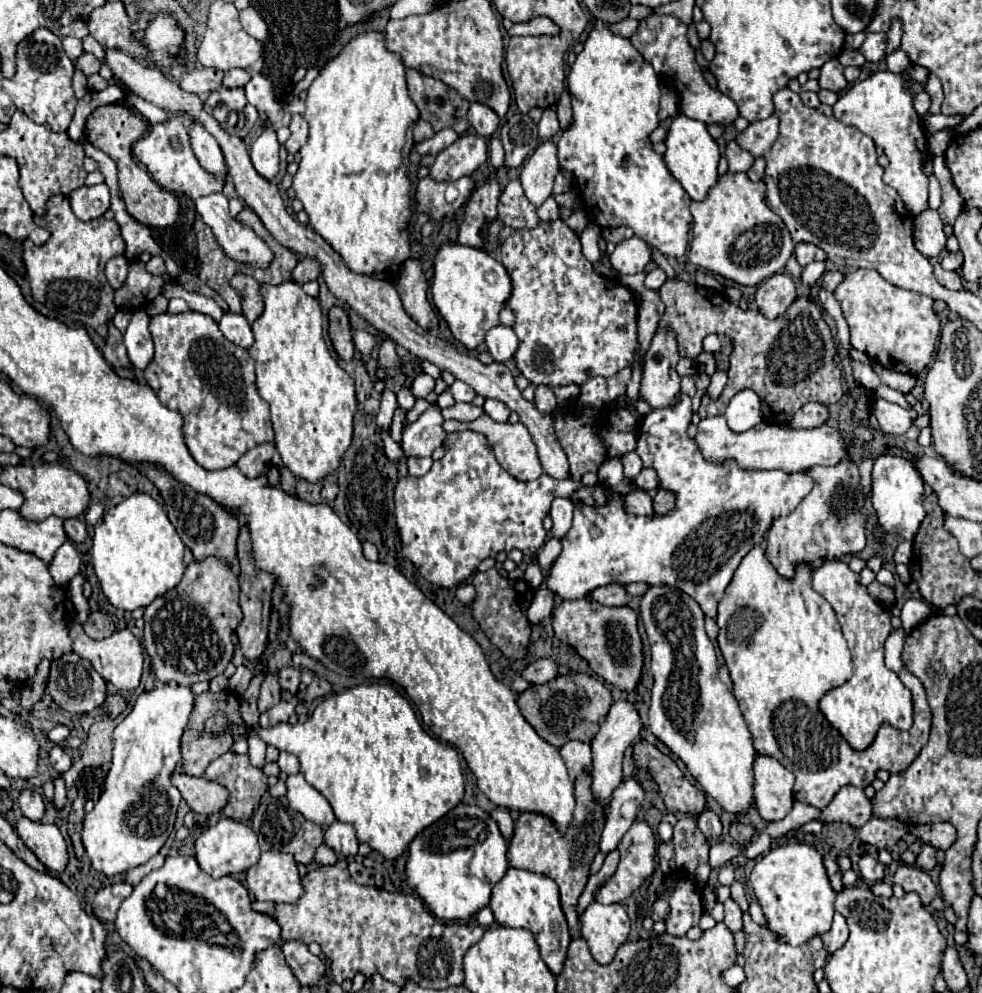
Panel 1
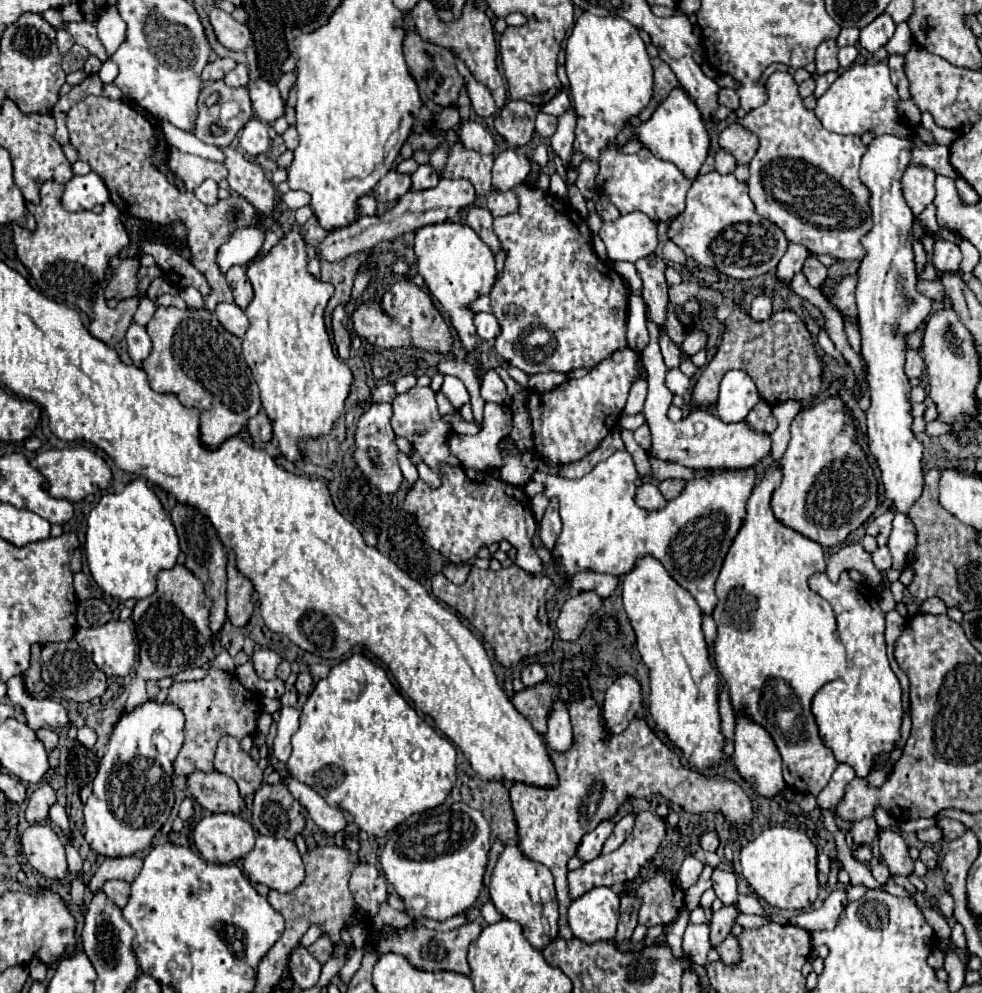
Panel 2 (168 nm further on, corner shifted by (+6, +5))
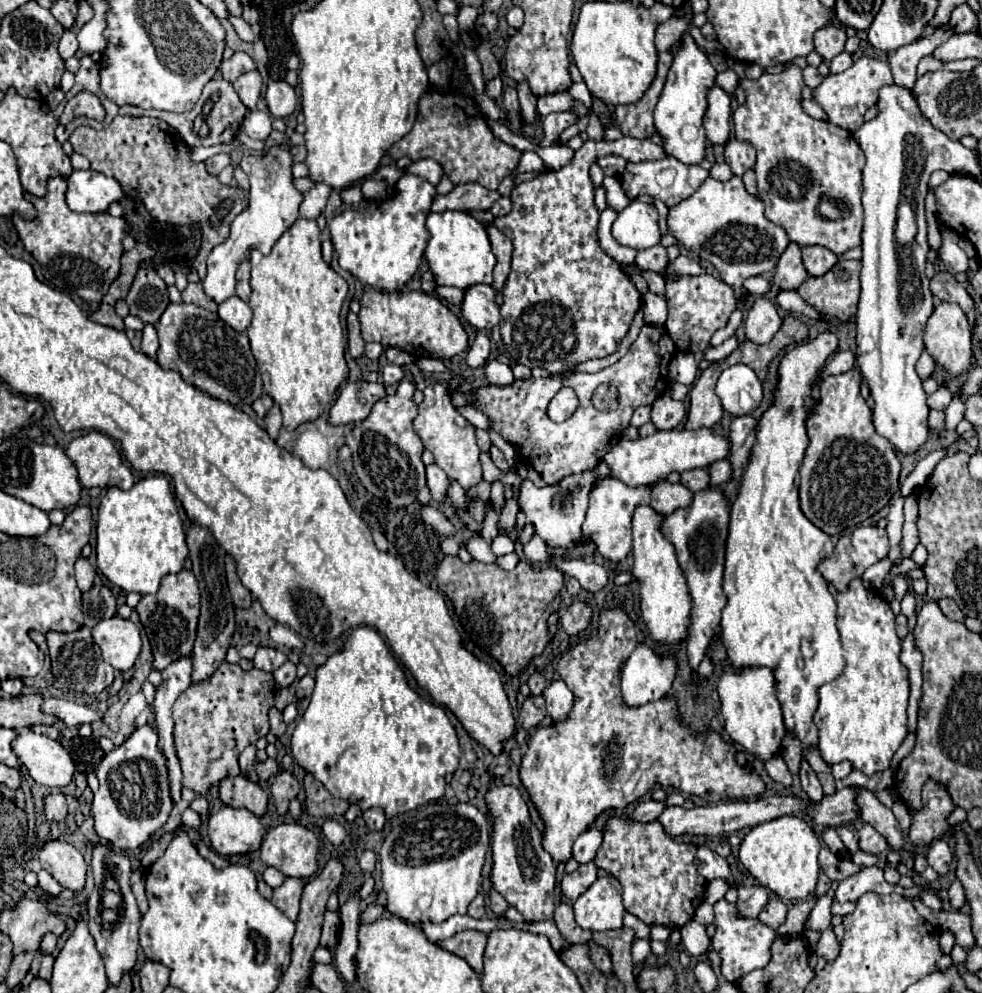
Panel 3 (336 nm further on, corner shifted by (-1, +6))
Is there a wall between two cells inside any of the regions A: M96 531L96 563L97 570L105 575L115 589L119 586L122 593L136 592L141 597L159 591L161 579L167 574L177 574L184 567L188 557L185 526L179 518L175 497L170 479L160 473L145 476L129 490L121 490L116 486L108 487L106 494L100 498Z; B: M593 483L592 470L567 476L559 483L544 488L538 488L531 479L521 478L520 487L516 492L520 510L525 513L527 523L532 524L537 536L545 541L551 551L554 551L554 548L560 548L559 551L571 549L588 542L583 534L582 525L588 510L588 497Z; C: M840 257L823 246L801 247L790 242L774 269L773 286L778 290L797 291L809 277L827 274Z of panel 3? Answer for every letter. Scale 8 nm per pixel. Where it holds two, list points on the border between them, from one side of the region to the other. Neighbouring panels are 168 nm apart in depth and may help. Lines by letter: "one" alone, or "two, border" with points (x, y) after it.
A: one
B: one
C: two, border (802, 247), (801, 261), (810, 276)

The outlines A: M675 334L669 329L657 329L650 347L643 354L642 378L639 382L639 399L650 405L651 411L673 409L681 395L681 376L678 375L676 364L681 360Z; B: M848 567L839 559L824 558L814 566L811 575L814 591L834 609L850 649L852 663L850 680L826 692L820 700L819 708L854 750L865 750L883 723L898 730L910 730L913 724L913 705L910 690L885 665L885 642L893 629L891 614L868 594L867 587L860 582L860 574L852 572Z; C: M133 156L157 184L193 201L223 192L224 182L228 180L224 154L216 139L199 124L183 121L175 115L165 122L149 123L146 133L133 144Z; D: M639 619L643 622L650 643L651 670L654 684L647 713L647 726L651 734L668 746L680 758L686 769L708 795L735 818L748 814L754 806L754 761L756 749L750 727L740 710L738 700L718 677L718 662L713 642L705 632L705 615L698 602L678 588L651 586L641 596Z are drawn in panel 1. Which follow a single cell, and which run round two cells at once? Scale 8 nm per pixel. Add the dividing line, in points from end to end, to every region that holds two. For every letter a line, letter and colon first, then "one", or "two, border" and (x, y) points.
A: one
B: one
C: two, border (185, 121), (184, 123), (189, 132), (191, 149), (197, 162), (203, 169), (223, 183)
D: one

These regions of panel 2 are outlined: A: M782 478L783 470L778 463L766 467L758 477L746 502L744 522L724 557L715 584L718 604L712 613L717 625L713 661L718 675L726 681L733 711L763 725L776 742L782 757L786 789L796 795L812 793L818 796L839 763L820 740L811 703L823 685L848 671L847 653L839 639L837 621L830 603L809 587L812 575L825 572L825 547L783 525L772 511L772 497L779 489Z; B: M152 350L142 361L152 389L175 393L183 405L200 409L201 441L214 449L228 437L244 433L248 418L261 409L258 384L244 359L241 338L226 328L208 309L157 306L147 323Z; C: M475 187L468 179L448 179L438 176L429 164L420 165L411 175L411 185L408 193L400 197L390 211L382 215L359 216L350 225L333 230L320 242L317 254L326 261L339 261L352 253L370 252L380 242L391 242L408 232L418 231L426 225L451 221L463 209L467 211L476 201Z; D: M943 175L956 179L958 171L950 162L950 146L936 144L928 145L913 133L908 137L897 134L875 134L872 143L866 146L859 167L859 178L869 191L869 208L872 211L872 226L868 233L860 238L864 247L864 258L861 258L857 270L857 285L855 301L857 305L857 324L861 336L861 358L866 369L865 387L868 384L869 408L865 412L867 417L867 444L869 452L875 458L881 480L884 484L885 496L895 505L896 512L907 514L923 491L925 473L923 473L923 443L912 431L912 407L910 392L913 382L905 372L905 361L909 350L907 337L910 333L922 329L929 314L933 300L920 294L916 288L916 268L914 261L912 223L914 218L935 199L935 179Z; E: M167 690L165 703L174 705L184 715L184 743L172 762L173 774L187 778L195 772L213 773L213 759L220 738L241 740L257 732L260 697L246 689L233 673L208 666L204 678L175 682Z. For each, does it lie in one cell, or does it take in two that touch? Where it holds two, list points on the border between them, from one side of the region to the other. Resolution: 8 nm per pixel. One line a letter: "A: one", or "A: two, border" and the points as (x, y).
A: one
B: one
C: two, border (441, 176), (432, 188), (409, 191)
D: two, border (937, 174), (915, 163), (903, 171), (900, 181), (903, 197), (915, 216)
E: one

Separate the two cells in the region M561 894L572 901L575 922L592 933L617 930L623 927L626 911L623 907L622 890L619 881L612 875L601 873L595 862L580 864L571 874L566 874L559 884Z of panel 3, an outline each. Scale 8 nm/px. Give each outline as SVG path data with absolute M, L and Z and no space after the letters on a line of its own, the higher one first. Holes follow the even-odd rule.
M594 861L580 864L575 872L566 874L563 877L559 884L559 890L567 899L575 901L591 887L591 884L597 880L599 874L601 874L601 871Z
M601 873L597 880L572 901L575 922L592 933L617 930L623 927L626 911L623 907L619 881L612 875Z

